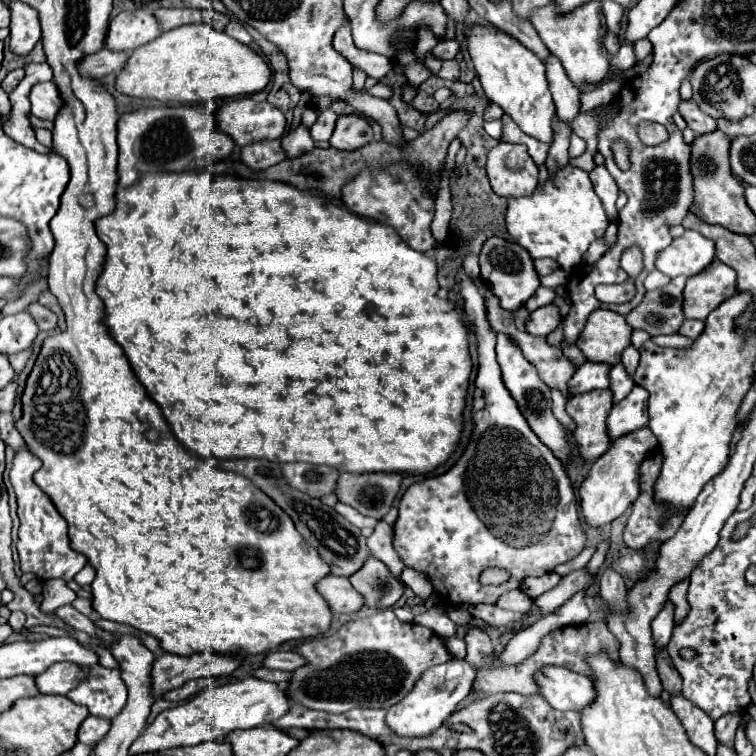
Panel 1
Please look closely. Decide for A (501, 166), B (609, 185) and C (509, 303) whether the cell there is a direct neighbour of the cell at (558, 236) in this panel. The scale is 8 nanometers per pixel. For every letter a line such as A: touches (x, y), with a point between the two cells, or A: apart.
A: touches (523, 196)
B: touches (598, 197)
C: touches (523, 248)

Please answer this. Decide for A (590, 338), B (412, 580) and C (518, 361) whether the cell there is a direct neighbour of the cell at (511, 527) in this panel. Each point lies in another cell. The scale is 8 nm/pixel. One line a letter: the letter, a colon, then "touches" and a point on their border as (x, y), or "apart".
A: apart
B: touches (423, 573)
C: touches (519, 407)

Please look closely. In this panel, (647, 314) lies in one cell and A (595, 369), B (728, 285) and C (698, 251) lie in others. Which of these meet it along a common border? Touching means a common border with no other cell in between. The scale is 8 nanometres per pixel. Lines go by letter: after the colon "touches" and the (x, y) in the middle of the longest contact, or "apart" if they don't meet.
A: apart
B: touches (683, 298)
C: touches (678, 276)

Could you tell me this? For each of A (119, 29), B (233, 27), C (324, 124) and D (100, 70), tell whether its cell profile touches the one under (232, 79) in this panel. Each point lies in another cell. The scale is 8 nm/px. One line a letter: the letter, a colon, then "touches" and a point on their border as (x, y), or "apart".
A: touches (146, 42)
B: touches (237, 39)
C: apart
D: touches (125, 64)

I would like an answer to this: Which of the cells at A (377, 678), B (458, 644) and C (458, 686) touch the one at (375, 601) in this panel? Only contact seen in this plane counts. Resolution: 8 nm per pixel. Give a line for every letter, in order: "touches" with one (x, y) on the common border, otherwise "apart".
A: touches (381, 609)
B: apart
C: apart

